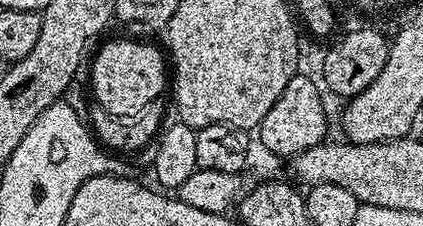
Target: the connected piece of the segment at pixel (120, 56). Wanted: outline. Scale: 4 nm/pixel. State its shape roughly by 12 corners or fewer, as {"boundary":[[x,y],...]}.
{"boundary":[[109,40],[93,60],[93,100],[116,116],[162,99],[153,44]]}

